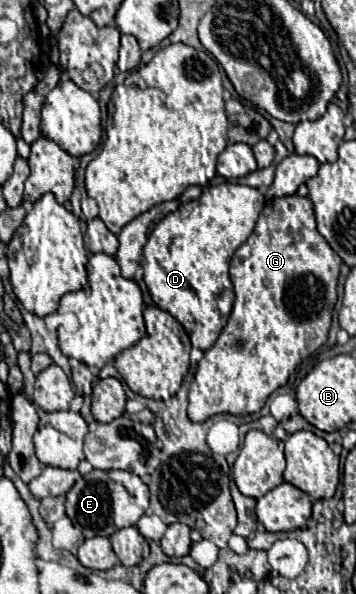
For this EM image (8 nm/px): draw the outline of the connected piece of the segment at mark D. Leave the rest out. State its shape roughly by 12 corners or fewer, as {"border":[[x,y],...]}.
{"border":[[220,183],[168,213],[144,283],[206,351],[264,195]]}

